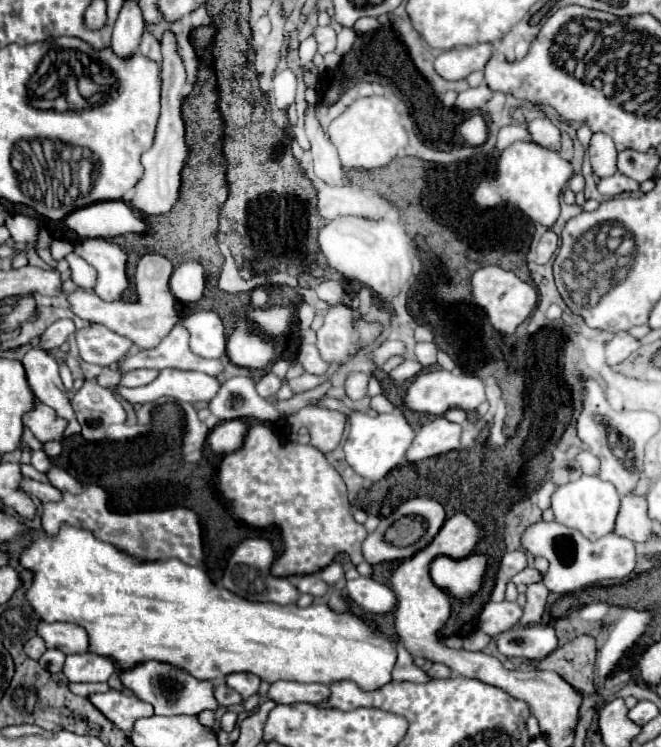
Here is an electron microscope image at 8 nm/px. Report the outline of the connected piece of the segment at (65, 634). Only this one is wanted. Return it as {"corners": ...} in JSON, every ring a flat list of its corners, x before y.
{"corners":[[39,623,37,635,45,641,47,649,59,649,65,655,85,653,89,647,87,633,71,623]]}

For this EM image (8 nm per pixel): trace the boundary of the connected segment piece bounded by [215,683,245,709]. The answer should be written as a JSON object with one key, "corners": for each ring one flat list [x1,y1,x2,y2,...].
{"corners":[[221,683,221,685,215,689,215,699,217,699,217,703,219,703,221,707,227,707,227,709,229,709,229,707,235,707,235,705,239,705,239,703,245,701,237,691,225,687,225,683]]}

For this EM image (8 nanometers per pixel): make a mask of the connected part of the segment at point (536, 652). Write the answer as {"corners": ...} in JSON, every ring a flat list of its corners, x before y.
{"corners":[[515,625,499,635,493,635,491,641,495,643,497,651,509,659,523,657,529,661,539,661,547,657,557,647,557,633,553,627,545,625]]}

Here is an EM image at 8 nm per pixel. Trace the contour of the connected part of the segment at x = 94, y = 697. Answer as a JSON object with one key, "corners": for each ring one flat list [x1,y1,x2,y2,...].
{"corners":[[109,689,107,693,91,693,89,701,121,731,131,731,135,719,151,717,153,707,141,701,137,695,121,693,117,689]]}

